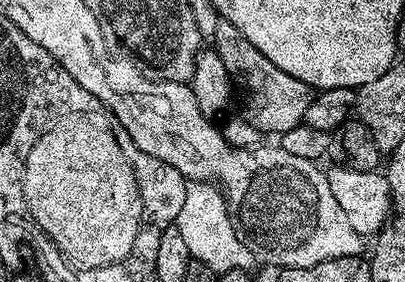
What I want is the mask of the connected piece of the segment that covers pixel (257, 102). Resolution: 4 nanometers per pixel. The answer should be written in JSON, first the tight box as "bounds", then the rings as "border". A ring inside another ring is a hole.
{"bounds":[214,20,314,134],"border":[[[220,20],[214,37],[214,51],[220,56],[222,65],[229,72],[233,85],[244,87],[244,109],[242,115],[262,134],[279,134],[286,130],[294,130],[294,126],[304,123],[307,108],[314,99],[314,89],[306,82],[294,78],[294,74],[286,74],[286,70],[278,70],[254,42],[246,42],[242,30],[230,22]]]}

